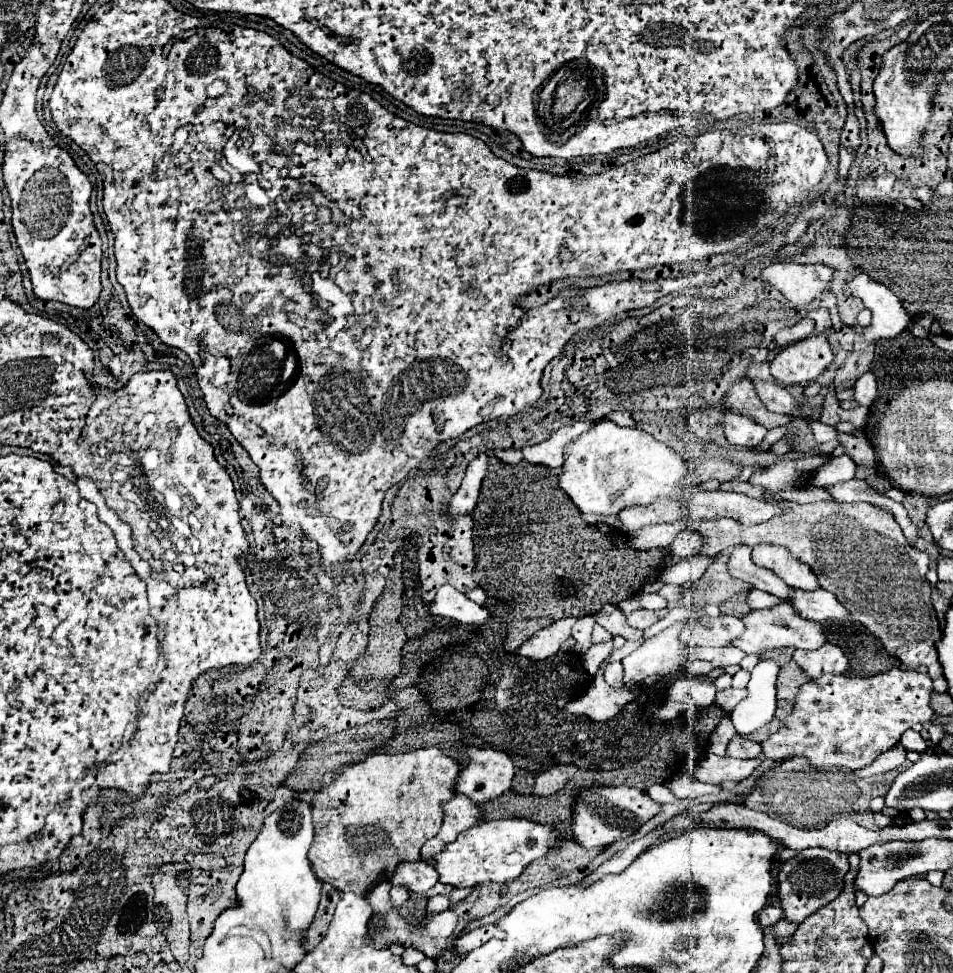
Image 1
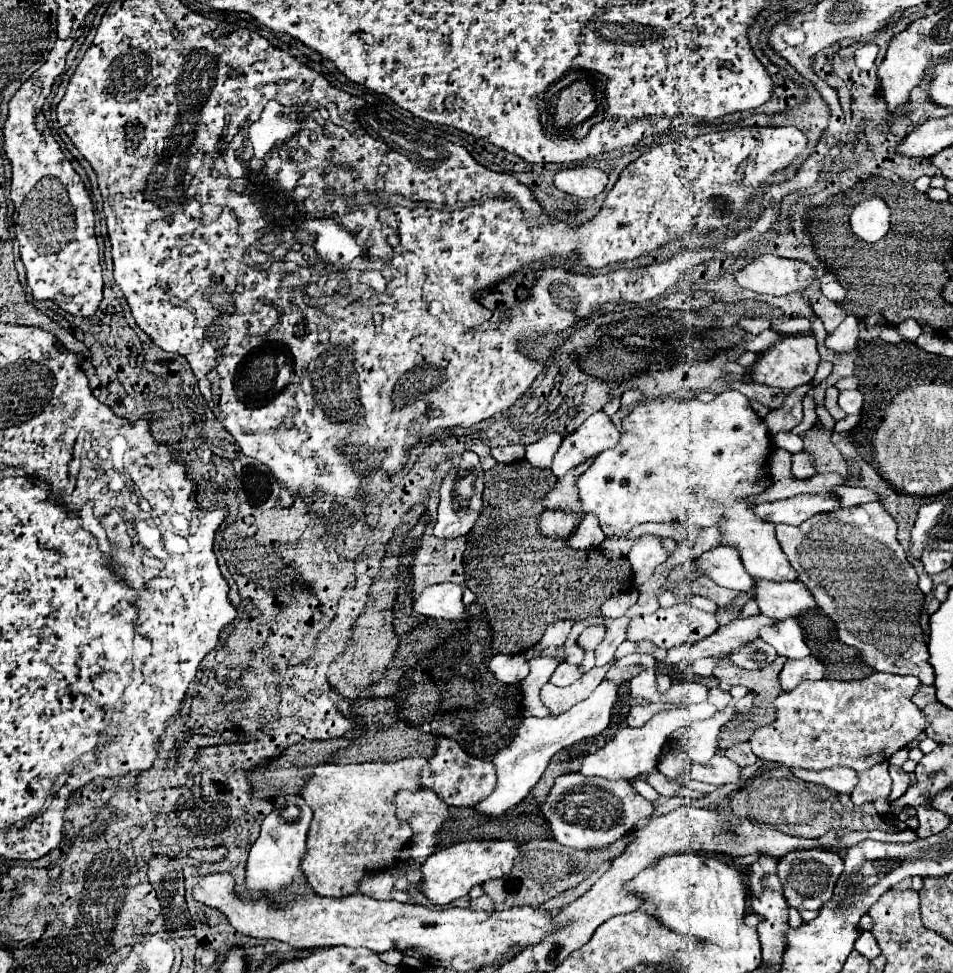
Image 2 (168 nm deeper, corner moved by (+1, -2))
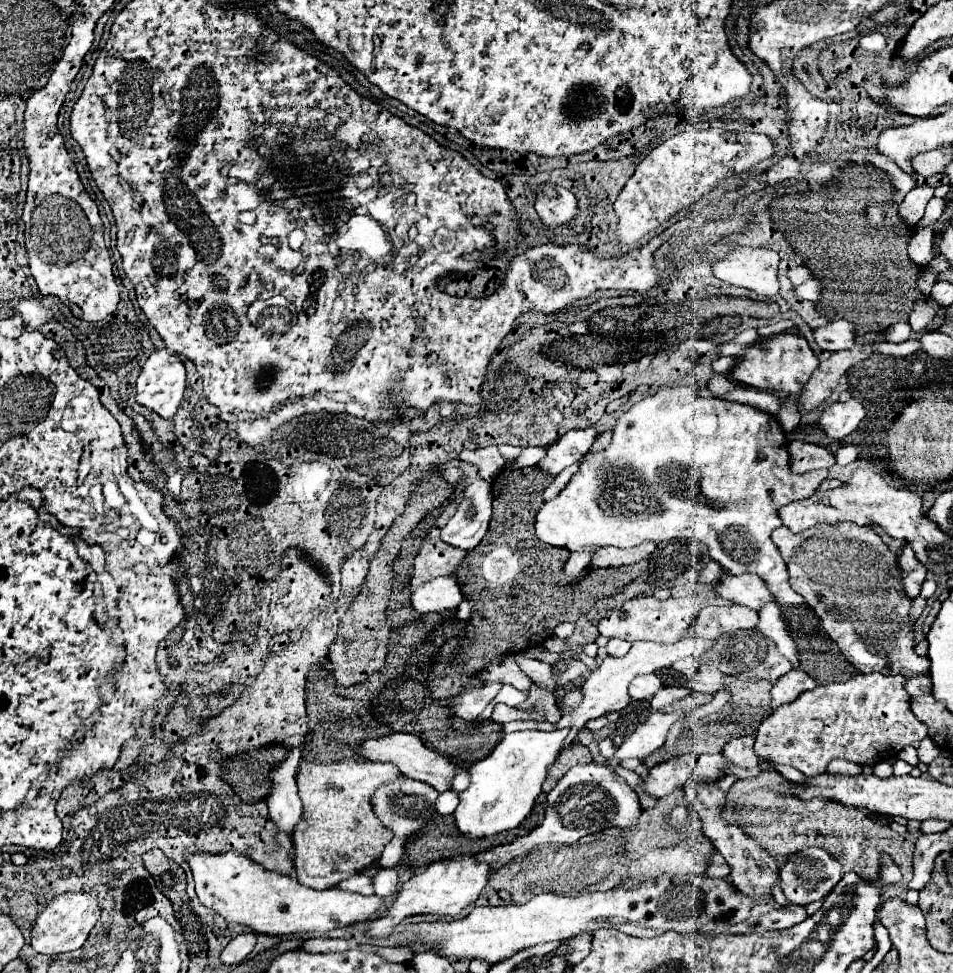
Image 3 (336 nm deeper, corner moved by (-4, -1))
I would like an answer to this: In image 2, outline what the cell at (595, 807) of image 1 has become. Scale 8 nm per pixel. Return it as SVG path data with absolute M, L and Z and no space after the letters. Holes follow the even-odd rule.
M574 772L556 778L546 802L542 804L542 814L550 822L556 842L576 850L594 850L610 846L644 824L654 814L654 804L644 800L628 780L588 778Z

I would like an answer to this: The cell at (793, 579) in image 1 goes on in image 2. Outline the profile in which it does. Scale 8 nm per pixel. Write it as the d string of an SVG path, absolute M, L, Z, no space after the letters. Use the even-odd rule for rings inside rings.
M724 390L712 402L700 402L698 398L640 402L622 422L622 428L624 430L618 446L602 452L602 456L598 456L598 460L578 478L582 502L580 516L572 516L562 510L544 510L540 516L540 530L544 536L566 538L578 528L586 512L594 512L598 516L606 536L622 534L632 526L644 522L678 522L686 528L706 528L720 524L720 520L726 516L726 522L720 524L724 532L722 544L738 546L742 564L750 576L770 582L798 578L798 572L794 572L774 536L774 524L768 524L754 516L748 510L750 504L744 502L746 496L764 492L764 488L758 484L758 476L764 470L764 464L772 450L770 432L744 394L740 394L738 390Z

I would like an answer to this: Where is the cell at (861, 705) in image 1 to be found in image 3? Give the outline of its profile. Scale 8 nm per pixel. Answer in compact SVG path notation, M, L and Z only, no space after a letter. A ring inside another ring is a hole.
M867 673L855 675L845 683L829 683L805 691L759 725L755 753L761 759L791 765L807 777L821 775L833 759L847 759L859 765L887 761L903 747L927 737L927 727L911 713L905 681L903 675Z

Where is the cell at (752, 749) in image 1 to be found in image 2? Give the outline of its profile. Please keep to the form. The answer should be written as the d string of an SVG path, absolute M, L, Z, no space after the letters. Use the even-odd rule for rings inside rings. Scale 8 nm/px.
M742 742L742 744L736 744L736 746L732 746L732 748L728 748L726 750L726 756L732 760L732 762L736 762L738 766L752 766L758 758L754 756L754 752L752 752L752 748L750 748L750 742Z

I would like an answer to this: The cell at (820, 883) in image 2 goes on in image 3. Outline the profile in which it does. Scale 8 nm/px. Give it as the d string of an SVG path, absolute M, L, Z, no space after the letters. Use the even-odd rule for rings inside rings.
M809 847L805 851L799 851L789 857L787 865L779 869L779 883L781 883L781 889L783 889L785 897L789 899L789 903L809 905L813 901L827 897L831 893L831 889L839 883L841 875L843 875L841 863L837 863L827 851L823 851L819 847Z

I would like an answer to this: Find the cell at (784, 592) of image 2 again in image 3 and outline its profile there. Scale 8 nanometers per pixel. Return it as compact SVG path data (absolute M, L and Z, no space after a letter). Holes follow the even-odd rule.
M723 573L723 581L719 581L713 587L713 591L721 599L751 607L755 611L761 609L765 603L775 601L775 597L769 593L765 583L753 573L743 573L743 575Z

